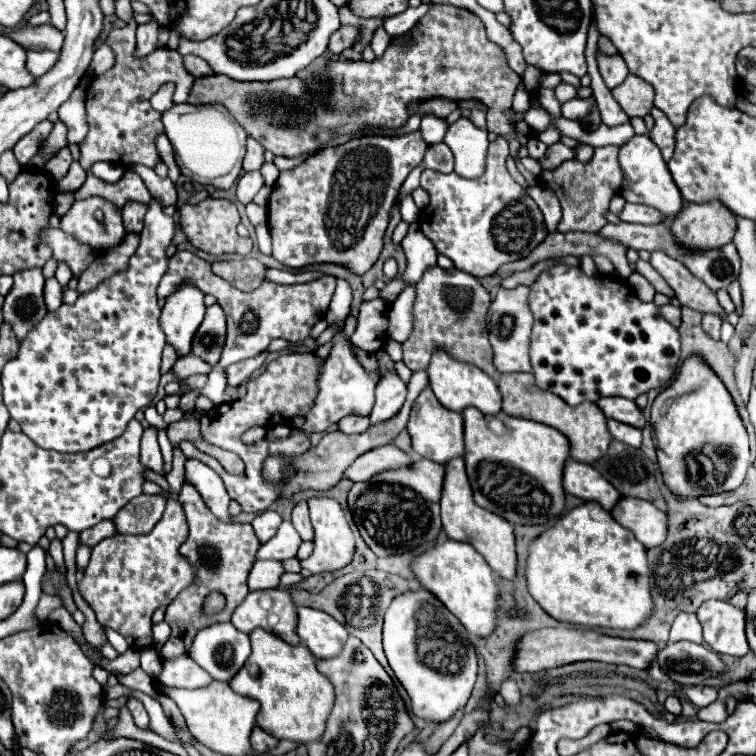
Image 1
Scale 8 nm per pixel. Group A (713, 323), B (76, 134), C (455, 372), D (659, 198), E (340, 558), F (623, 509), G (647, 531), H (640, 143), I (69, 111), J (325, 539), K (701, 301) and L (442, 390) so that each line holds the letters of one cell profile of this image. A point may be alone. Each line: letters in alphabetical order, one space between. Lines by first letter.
A
B I
C L
D H
E J
F G
K

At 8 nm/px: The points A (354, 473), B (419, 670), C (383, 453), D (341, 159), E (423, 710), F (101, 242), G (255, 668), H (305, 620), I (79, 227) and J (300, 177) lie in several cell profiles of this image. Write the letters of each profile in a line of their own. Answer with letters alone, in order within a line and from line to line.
A C
B E
D J
F I
G
H

